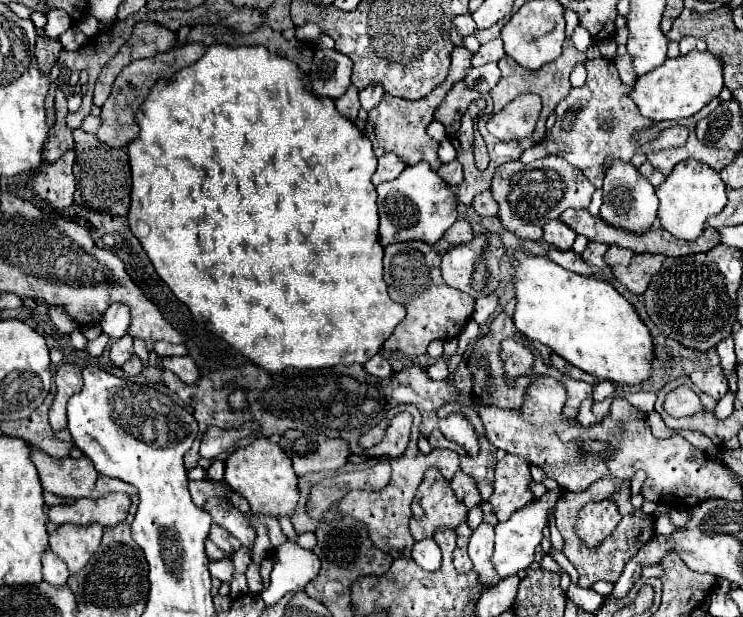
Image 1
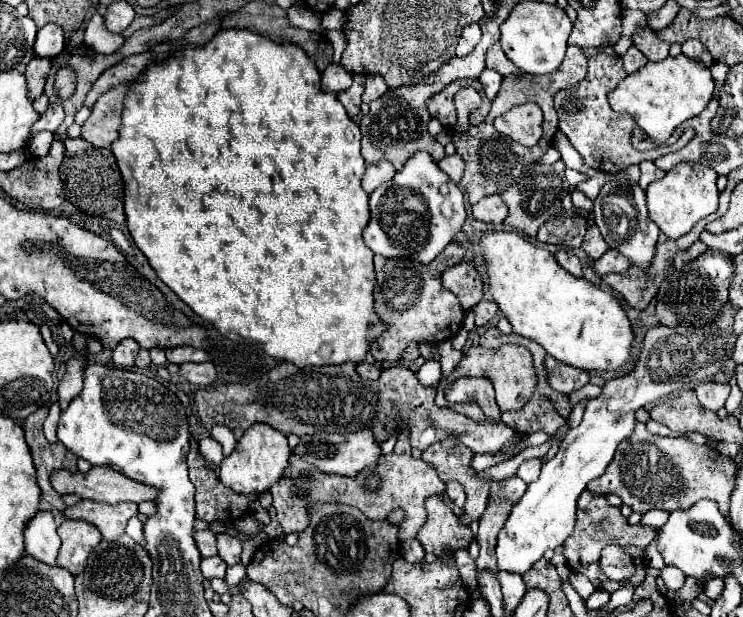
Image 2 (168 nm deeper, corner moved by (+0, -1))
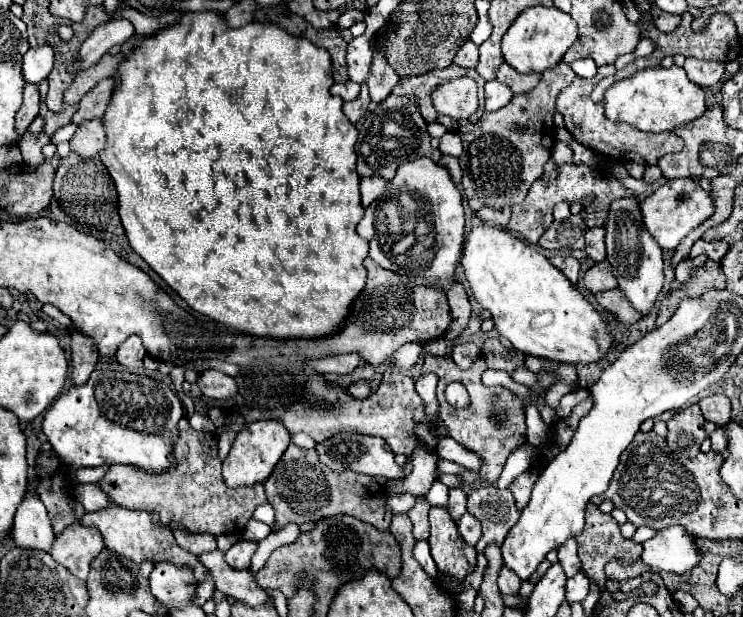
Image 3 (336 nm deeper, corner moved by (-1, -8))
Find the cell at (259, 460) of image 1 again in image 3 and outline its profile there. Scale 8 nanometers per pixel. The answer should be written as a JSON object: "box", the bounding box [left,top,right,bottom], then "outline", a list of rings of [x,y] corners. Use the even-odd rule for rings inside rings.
{"box":[222,420,290,488],"outline":[[[258,420],[246,424],[236,434],[236,440],[222,464],[222,476],[226,486],[236,488],[236,486],[254,486],[258,482],[264,482],[266,476],[270,476],[270,472],[274,470],[276,462],[282,458],[288,444],[290,444],[290,432],[278,420]]]}

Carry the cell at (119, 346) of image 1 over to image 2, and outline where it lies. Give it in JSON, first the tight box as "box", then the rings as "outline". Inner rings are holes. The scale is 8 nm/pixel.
{"box":[113,339,139,369],"outline":[[[121,339],[117,343],[117,347],[113,349],[113,363],[117,367],[123,367],[123,369],[125,367],[133,367],[133,359],[135,359],[137,351],[139,351],[137,341],[133,341],[133,339]]]}

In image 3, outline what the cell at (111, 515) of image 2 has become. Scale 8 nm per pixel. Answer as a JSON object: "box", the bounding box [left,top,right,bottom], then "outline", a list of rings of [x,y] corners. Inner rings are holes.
{"box":[80,506,208,584],"outline":[[[110,506],[110,508],[100,510],[100,512],[84,514],[84,518],[80,522],[84,526],[98,528],[102,532],[102,536],[104,536],[106,548],[118,552],[120,556],[124,556],[128,560],[134,560],[136,564],[140,564],[142,560],[154,560],[154,562],[166,560],[166,562],[174,562],[180,568],[190,568],[194,572],[194,578],[196,578],[198,584],[204,582],[206,576],[208,576],[206,568],[202,568],[202,564],[198,564],[198,558],[190,556],[190,552],[182,550],[176,544],[176,540],[174,540],[172,532],[168,530],[168,526],[152,522],[152,514],[150,512],[128,510],[128,508],[122,508],[122,506]]]}

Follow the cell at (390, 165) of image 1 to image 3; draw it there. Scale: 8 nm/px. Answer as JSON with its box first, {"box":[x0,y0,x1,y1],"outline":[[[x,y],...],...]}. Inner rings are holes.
{"box":[360,176,386,206],"outline":[[[370,176],[370,178],[362,178],[360,180],[360,198],[362,198],[362,206],[370,206],[372,200],[376,200],[382,190],[386,186],[386,180],[380,176]]]}

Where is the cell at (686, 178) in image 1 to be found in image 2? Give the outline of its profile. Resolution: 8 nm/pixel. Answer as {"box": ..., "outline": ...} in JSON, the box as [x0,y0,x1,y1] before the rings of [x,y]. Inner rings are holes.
{"box":[647,163,719,239],"outline":[[[679,163],[667,175],[659,181],[653,181],[647,187],[647,207],[649,207],[649,217],[659,225],[659,229],[669,237],[669,239],[679,239],[691,231],[691,227],[701,221],[703,217],[711,215],[717,211],[717,199],[719,199],[719,189],[717,189],[717,173],[703,165],[703,163]]]}

